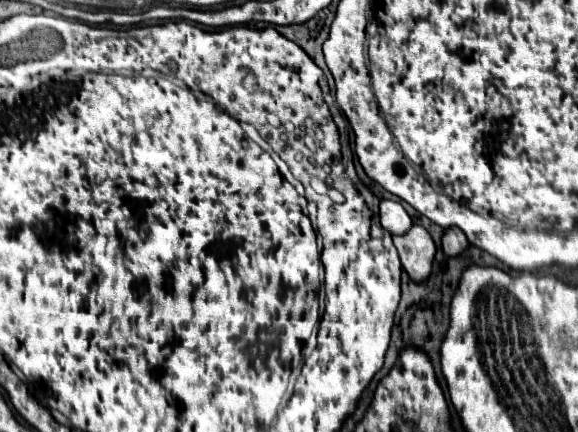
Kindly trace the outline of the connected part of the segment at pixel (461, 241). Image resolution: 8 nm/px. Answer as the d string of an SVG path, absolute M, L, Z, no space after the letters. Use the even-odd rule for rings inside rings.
M448 228L442 236L442 250L446 256L458 256L470 246L466 234L462 234L458 228Z

